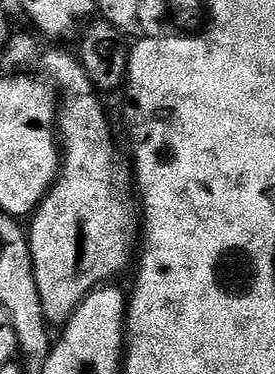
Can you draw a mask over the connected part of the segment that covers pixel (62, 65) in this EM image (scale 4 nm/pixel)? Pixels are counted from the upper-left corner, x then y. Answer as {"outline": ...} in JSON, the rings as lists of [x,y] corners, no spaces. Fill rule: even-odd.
{"outline":[[[47,52],[43,56],[43,72],[42,75],[48,81],[55,80],[56,89],[59,87],[63,91],[63,100],[61,96],[61,103],[57,108],[61,167],[54,186],[47,191],[47,197],[30,217],[29,239],[41,306],[47,315],[48,325],[62,326],[71,319],[85,297],[91,295],[96,288],[114,281],[111,279],[121,275],[130,264],[132,267],[141,224],[137,219],[136,209],[135,212],[131,209],[130,202],[123,197],[123,192],[115,181],[115,140],[111,137],[111,124],[107,121],[107,112],[103,109],[102,102],[98,100],[100,97],[96,95],[97,90],[91,85],[91,79],[83,68],[83,61],[72,53],[70,56],[67,52]]]}

